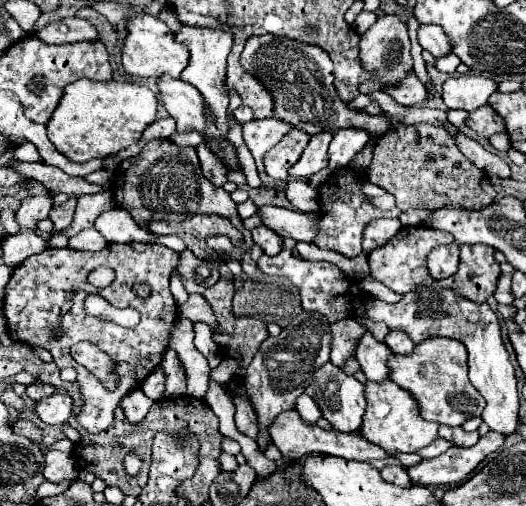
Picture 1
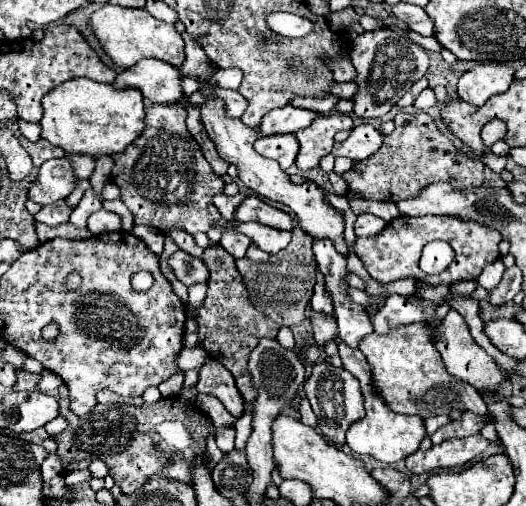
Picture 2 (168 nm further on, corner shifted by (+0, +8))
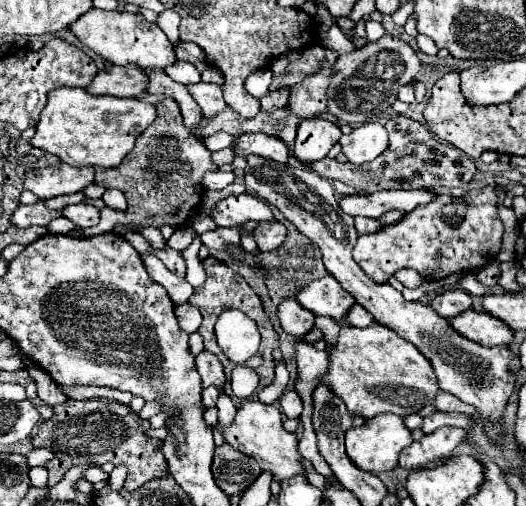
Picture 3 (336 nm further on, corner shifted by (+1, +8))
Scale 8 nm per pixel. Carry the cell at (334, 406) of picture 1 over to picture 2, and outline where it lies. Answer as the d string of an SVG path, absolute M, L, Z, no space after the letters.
M323 361L323 363L313 365L313 371L303 387L305 387L305 395L307 395L315 415L319 417L317 431L335 443L345 443L345 433L347 433L349 425L365 415L359 381L353 375L349 375L349 371L337 369L331 363Z

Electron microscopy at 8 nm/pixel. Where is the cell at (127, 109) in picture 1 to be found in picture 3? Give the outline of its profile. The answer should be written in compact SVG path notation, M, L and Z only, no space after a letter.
M60 87L48 93L48 103L30 145L56 155L72 167L118 167L132 151L138 131L144 133L154 119L156 107L146 99L94 97L80 87Z

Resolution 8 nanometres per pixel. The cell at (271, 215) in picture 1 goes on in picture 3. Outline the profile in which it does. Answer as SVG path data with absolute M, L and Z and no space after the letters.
M244 193L238 197L226 197L216 203L216 207L210 213L212 221L218 227L238 227L246 221L272 221L272 211L268 203L262 199Z

